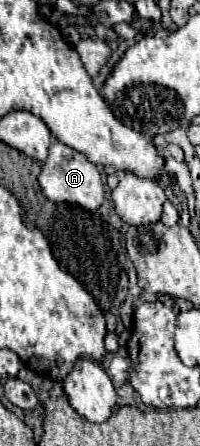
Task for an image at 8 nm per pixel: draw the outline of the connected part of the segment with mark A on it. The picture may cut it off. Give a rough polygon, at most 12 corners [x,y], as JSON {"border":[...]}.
{"border":[[51,143],[39,189],[53,203],[99,209],[105,197],[85,155]]}

